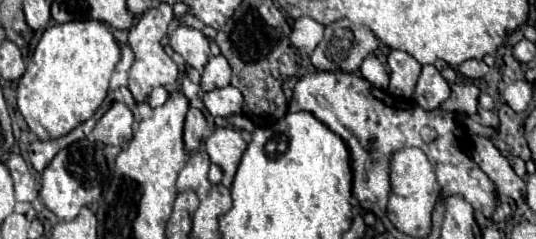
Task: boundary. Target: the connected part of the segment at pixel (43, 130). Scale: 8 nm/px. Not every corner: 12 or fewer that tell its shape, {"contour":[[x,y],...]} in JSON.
{"contour":[[108,25],[48,27],[16,105],[38,139],[88,121],[120,47]]}

